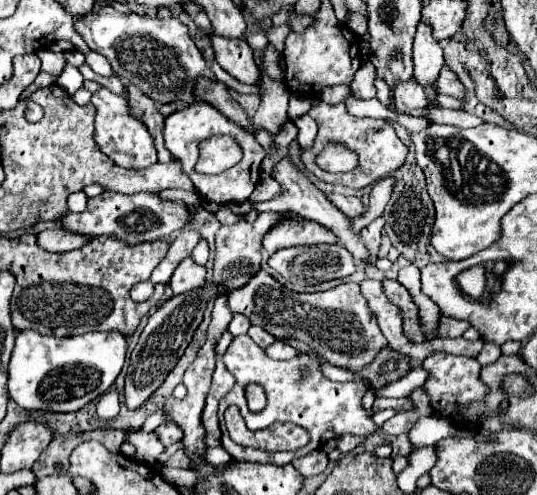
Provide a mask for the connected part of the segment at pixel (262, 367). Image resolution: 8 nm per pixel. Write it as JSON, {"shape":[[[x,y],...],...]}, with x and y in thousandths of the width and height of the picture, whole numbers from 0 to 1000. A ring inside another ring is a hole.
{"shape":[[[443,677],[428,693],[421,713],[413,717],[413,729],[417,729],[421,745],[439,762],[439,778],[410,810],[406,842],[410,842],[410,867],[413,867],[413,903],[443,931],[469,931],[469,903],[451,903],[428,887],[425,867],[417,859],[417,830],[428,818],[439,818],[447,826],[447,834],[451,834],[451,842],[466,867],[492,867],[492,863],[507,859],[510,851],[544,851],[544,855],[559,855],[559,863],[570,863],[570,871],[577,875],[581,891],[566,907],[547,911],[547,915],[495,915],[495,911],[477,907],[473,931],[480,931],[480,935],[536,939],[544,927],[566,923],[566,919],[596,907],[611,887],[622,887],[622,883],[644,879],[644,875],[652,875],[659,883],[693,883],[704,871],[700,855],[682,834],[682,826],[674,826],[674,814],[670,814],[678,790],[685,790],[685,774],[682,770],[644,770],[644,774],[615,770],[611,762],[603,762],[596,729],[585,717],[555,713],[540,729],[510,729],[510,725],[499,725],[492,717],[492,705],[480,701],[462,677]],[[559,741],[574,745],[570,766],[555,762]],[[462,774],[480,774],[495,790],[499,818],[484,834],[469,834],[462,826],[458,802],[454,802],[454,786],[462,782]]]}

